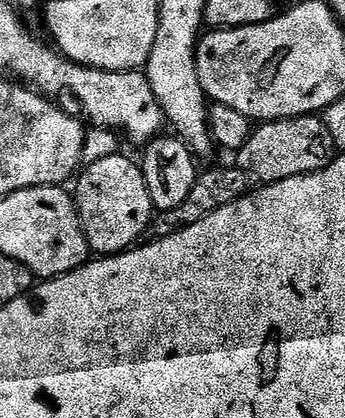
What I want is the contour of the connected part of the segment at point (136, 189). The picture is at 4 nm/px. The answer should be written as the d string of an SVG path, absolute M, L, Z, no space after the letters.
M124 155L98 158L98 162L83 169L75 181L74 199L80 225L89 249L100 258L129 251L141 239L139 236L149 231L154 215L150 190L146 190L144 169L137 161L135 164Z

